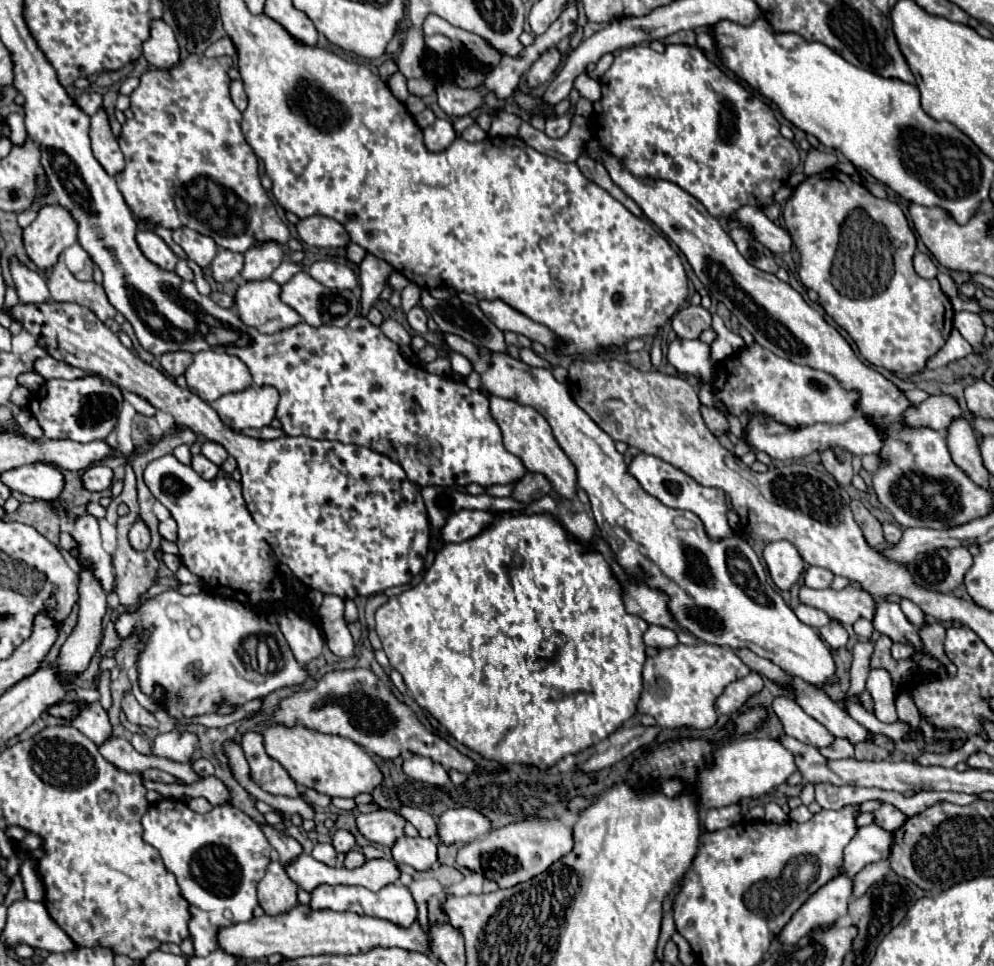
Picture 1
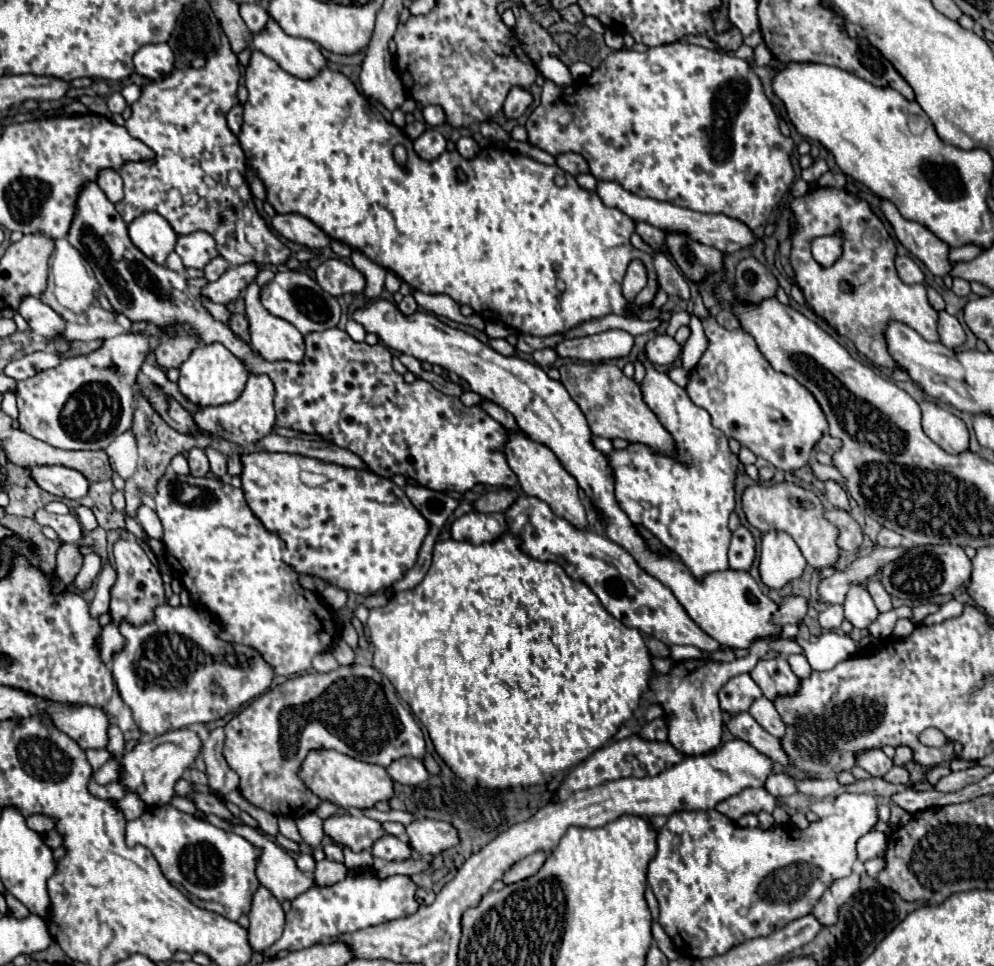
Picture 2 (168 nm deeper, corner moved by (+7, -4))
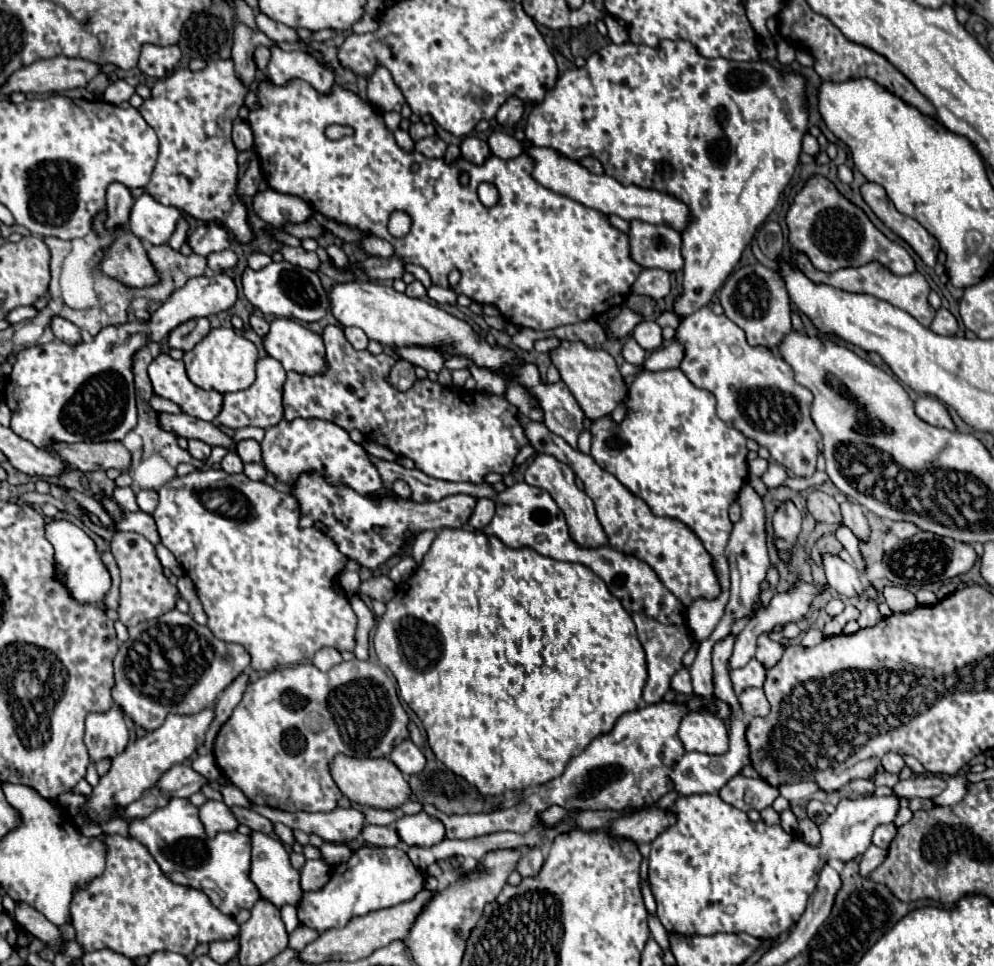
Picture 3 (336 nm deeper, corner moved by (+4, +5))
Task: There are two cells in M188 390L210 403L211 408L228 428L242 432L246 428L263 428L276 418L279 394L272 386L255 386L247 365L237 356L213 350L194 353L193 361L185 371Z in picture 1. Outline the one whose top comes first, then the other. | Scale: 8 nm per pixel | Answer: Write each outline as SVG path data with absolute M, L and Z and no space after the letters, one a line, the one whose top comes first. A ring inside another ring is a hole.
M213 350L194 353L184 376L188 390L207 403L253 385L251 372L240 358Z
M249 386L241 392L223 394L210 403L228 428L242 432L246 428L263 428L276 418L279 394L272 386Z

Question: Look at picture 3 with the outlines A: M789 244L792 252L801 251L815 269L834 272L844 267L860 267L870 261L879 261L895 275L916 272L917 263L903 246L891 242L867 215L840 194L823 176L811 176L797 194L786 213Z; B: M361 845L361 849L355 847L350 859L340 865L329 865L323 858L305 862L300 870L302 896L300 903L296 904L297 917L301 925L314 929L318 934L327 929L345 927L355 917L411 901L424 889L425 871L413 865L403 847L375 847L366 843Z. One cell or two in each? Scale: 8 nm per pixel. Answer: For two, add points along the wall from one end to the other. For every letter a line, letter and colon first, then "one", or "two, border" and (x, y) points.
A: one
B: two, border (332, 866), (330, 877), (322, 886), (315, 890), (305, 890), (302, 892)

